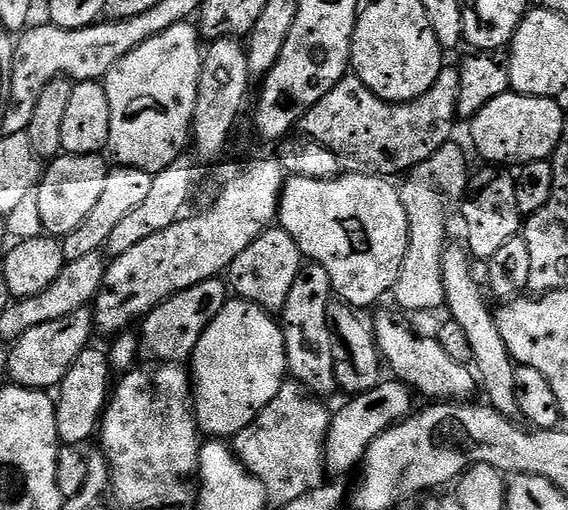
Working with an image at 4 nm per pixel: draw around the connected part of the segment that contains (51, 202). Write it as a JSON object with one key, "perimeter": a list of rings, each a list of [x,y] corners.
{"perimeter":[[[61,154],[43,169],[34,193],[41,215],[43,231],[50,237],[68,236],[90,215],[94,205],[100,201],[102,190],[110,171],[110,164],[103,155],[69,156]]]}

